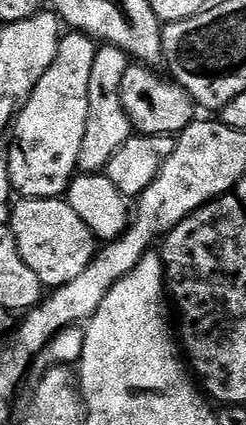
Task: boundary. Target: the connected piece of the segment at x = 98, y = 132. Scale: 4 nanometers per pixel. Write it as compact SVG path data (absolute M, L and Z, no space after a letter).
M103 44L96 47L95 57L93 58L93 71L89 77L89 122L85 122L85 138L81 141L81 154L77 154L79 163L78 171L83 174L99 174L109 166L113 154L129 142L133 134L129 114L125 114L125 106L121 100L121 82L125 79L125 70L129 63L127 53L112 44Z

